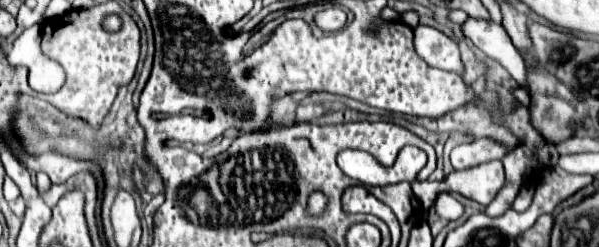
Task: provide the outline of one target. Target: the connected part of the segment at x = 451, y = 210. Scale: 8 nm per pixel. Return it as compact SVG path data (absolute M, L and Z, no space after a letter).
M441 192L433 202L433 210L445 220L457 220L463 214L463 204L459 204L449 192Z

